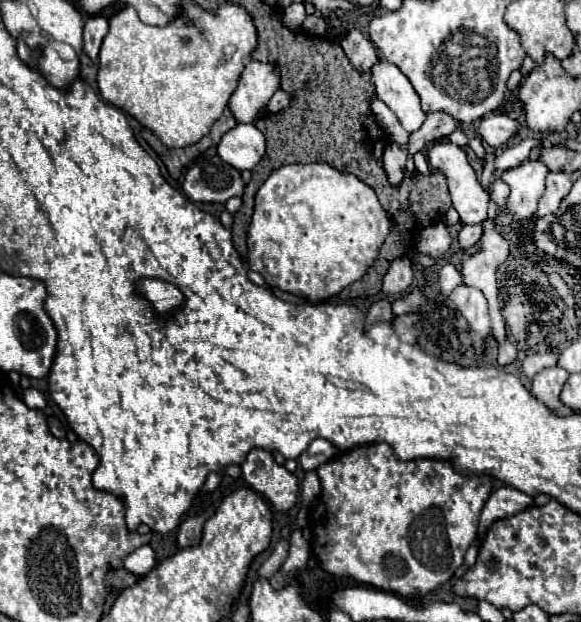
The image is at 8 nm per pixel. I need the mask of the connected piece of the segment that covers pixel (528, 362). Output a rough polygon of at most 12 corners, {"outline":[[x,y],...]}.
{"outline":[[537,353],[523,359],[523,371],[533,379],[541,369],[557,365],[559,353]]}

